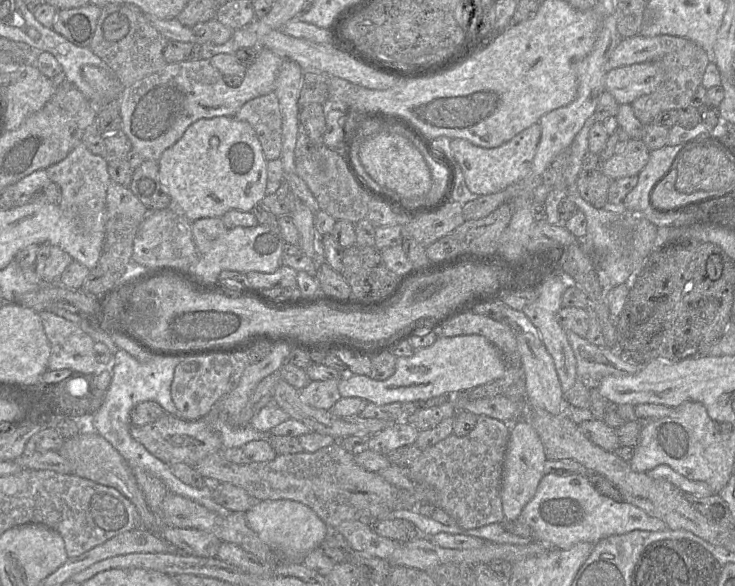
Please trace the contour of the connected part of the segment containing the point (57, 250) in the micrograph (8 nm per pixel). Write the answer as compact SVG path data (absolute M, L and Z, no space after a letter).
M43 243L34 264L34 270L44 282L59 283L59 278L73 261L60 247Z

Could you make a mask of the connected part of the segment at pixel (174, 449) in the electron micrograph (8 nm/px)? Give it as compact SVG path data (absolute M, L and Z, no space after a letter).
M223 398L219 399L211 411L203 418L195 421L181 419L165 413L158 420L146 425L131 425L131 436L141 443L151 454L167 464L185 463L194 466L209 454L222 451L220 434L212 425L212 421L223 416Z

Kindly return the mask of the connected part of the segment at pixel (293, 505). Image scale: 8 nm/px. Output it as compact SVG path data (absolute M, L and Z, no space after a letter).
M256 500L246 512L246 520L259 538L289 563L302 562L308 553L320 547L331 530L311 508L292 500Z

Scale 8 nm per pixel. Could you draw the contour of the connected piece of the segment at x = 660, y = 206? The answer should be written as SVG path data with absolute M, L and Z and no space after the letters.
M680 158L675 159L667 177L657 183L650 196L650 205L661 211L674 211L690 203L708 198L719 191L698 191L684 194L677 191L675 187L677 179L677 168Z

